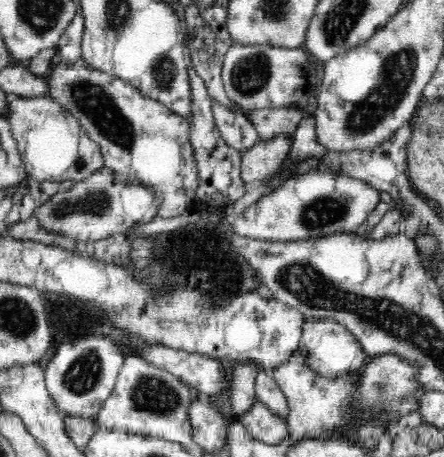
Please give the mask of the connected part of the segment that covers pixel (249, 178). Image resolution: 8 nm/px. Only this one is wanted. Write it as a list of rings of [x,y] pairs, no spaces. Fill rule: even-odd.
[[[283,136],[272,141],[258,141],[254,148],[241,154],[240,177],[250,186],[258,186],[280,170],[291,150],[292,140]]]

